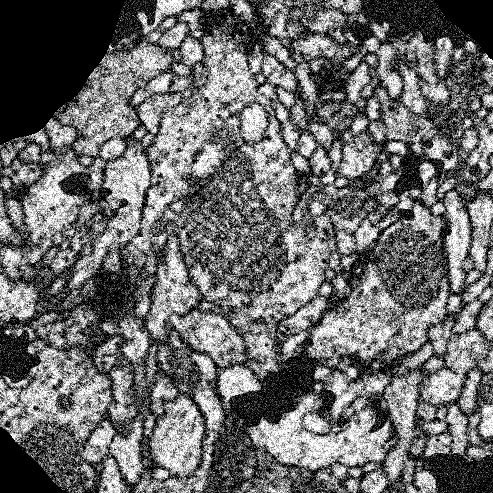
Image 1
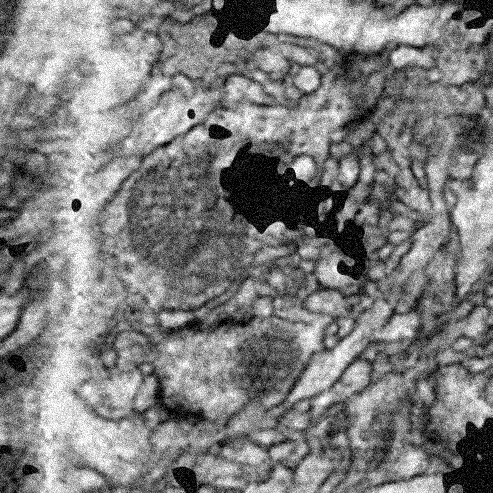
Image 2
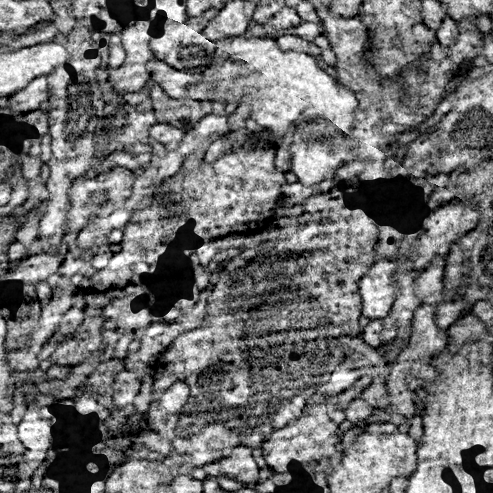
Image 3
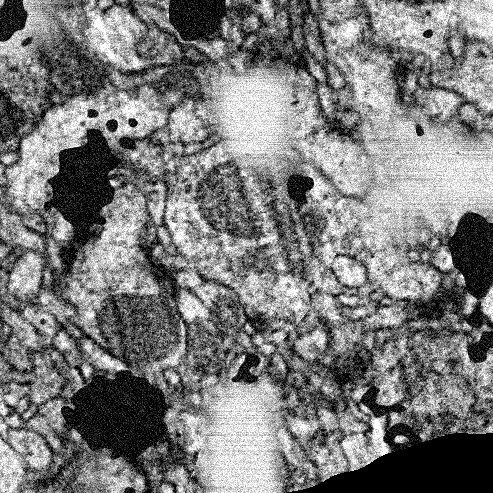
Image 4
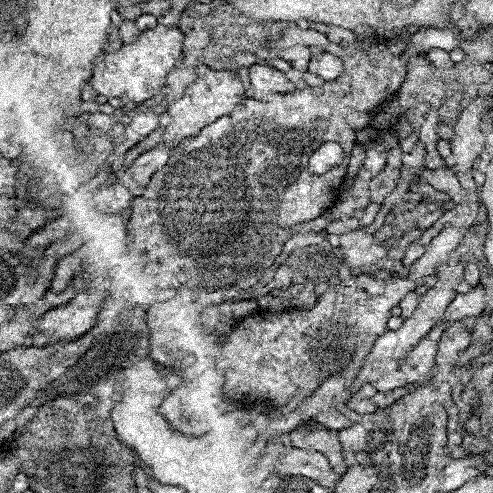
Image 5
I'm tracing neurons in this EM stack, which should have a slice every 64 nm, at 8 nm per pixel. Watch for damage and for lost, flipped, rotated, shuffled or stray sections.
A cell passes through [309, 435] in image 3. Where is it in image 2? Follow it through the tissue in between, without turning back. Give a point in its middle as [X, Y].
[180, 110]

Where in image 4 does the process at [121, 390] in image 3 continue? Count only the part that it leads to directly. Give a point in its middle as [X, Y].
[388, 317]

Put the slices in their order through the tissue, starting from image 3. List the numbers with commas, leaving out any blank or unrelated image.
3, 5, 2, 1, 4

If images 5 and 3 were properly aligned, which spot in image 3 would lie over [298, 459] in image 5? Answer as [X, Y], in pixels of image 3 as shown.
[194, 89]

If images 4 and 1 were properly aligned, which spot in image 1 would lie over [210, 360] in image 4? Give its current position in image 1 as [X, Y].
[363, 195]

